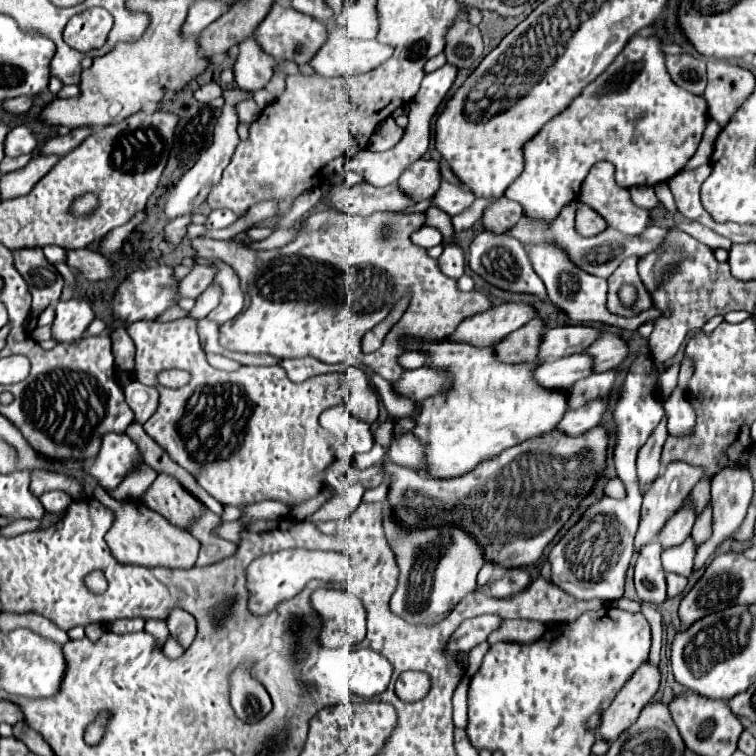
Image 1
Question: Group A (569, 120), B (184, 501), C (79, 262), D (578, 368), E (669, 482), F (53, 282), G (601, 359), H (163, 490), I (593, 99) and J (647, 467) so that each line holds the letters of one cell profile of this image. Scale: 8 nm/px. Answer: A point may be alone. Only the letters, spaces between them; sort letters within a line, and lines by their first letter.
A I
B H
C
D
E
F
G
J

